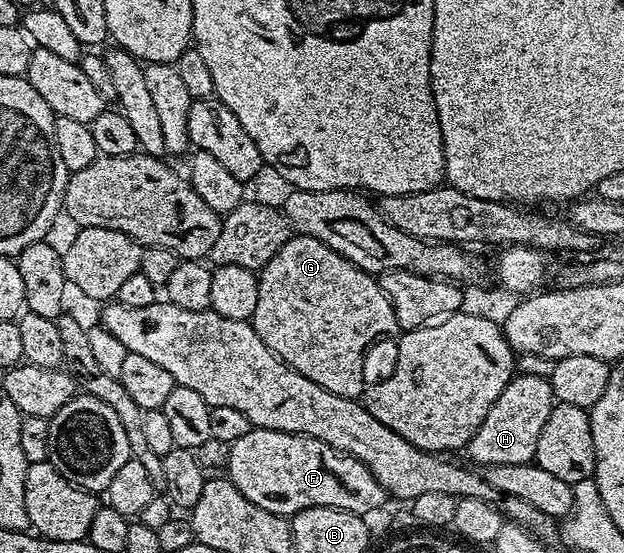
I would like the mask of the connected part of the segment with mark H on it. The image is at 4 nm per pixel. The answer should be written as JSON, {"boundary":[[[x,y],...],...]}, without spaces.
{"boundary":[[[516,373],[508,386],[501,392],[501,396],[497,396],[497,400],[493,400],[493,408],[489,408],[489,416],[485,416],[485,420],[481,420],[477,432],[465,447],[466,453],[471,453],[472,460],[476,462],[474,465],[479,468],[496,466],[497,464],[516,466],[526,462],[534,463],[537,440],[541,440],[541,428],[545,428],[545,420],[549,419],[550,410],[555,404],[553,388],[548,379]]]}

